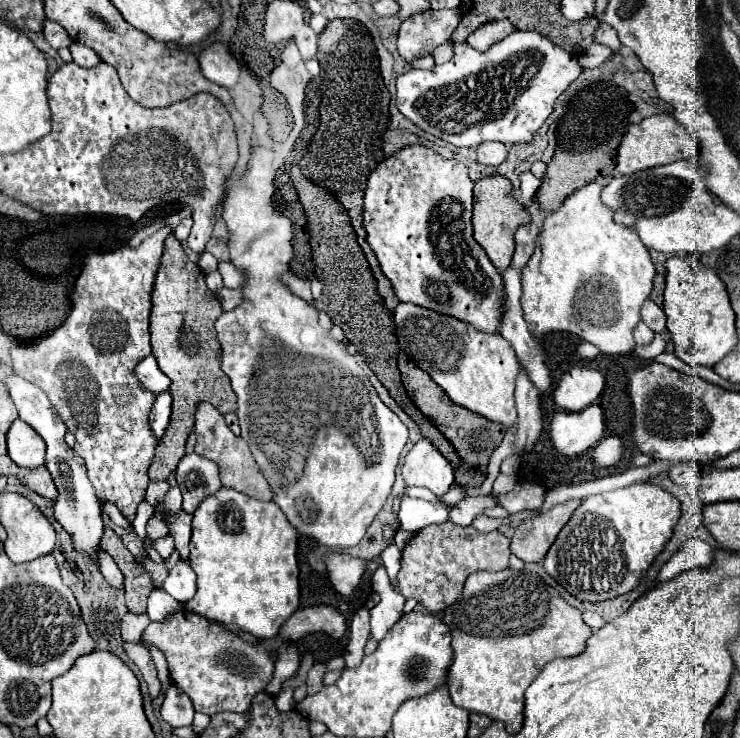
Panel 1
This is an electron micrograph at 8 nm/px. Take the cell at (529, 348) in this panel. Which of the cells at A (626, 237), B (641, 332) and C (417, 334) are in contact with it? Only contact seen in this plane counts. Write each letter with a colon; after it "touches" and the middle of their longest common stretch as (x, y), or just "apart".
A: touches (523, 311)
B: apart
C: touches (509, 344)

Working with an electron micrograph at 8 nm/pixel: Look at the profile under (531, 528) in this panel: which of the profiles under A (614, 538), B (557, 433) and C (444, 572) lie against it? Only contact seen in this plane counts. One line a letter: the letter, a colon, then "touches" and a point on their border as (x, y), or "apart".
A: touches (561, 529)
B: apart
C: touches (509, 544)

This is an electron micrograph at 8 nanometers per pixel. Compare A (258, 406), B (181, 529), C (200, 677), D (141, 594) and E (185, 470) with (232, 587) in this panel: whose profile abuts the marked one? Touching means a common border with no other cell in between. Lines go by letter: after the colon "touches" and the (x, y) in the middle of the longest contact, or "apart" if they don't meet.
A: touches (285, 517)
B: touches (190, 536)
C: touches (203, 616)
D: apart
E: touches (205, 497)

